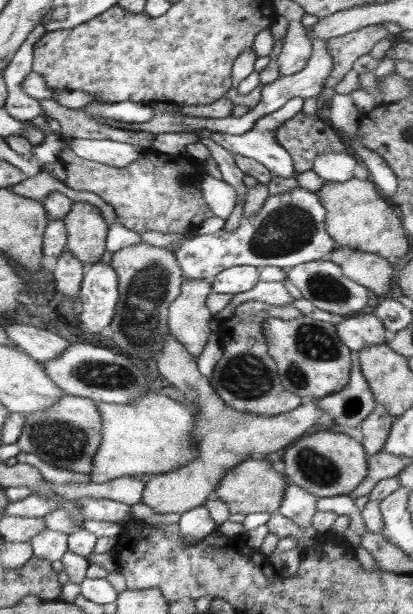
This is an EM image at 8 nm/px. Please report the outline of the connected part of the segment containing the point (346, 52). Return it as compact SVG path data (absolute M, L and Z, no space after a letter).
M379 24L364 26L363 28L354 30L349 34L344 34L343 36L337 36L336 38L327 40L326 50L329 52L331 67L328 77L325 79L325 91L329 92L336 84L343 80L343 76L353 68L353 63L355 63L359 56L369 54L378 42L386 38L387 34L388 30L382 24Z

